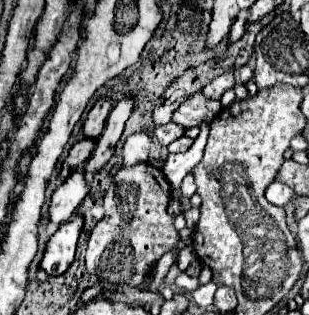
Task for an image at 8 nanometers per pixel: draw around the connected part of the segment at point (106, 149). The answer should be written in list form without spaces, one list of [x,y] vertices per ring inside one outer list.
[[[129,97],[121,99],[111,109],[109,119],[105,123],[105,129],[103,129],[101,137],[97,139],[97,147],[95,147],[93,155],[91,155],[91,159],[85,163],[85,173],[87,175],[93,175],[95,171],[99,171],[111,159],[113,149],[115,149],[115,145],[117,145],[117,141],[119,141],[119,137],[123,133],[123,127],[127,123],[131,111],[133,111],[133,99],[129,99]]]

